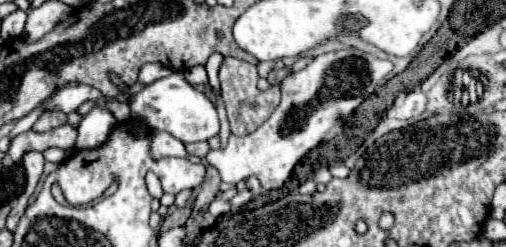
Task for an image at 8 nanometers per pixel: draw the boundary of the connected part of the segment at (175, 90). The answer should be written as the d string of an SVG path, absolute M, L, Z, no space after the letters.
M173 71L169 77L157 79L151 85L145 85L135 99L129 103L131 115L141 119L149 129L167 131L183 143L207 141L219 135L219 119L213 101L199 89L195 89L181 71Z

